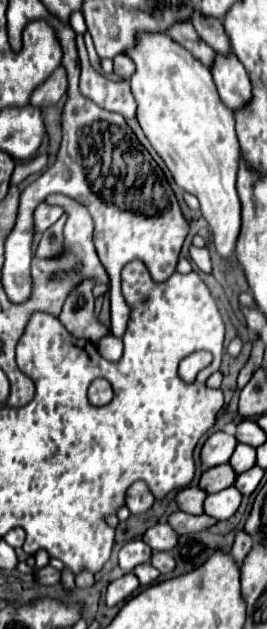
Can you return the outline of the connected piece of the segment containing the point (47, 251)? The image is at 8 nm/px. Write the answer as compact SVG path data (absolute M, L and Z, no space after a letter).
M66 215L60 217L50 229L44 231L40 243L38 243L38 249L36 249L36 257L56 257L58 253L62 253L64 245L62 245L62 227L66 223Z

